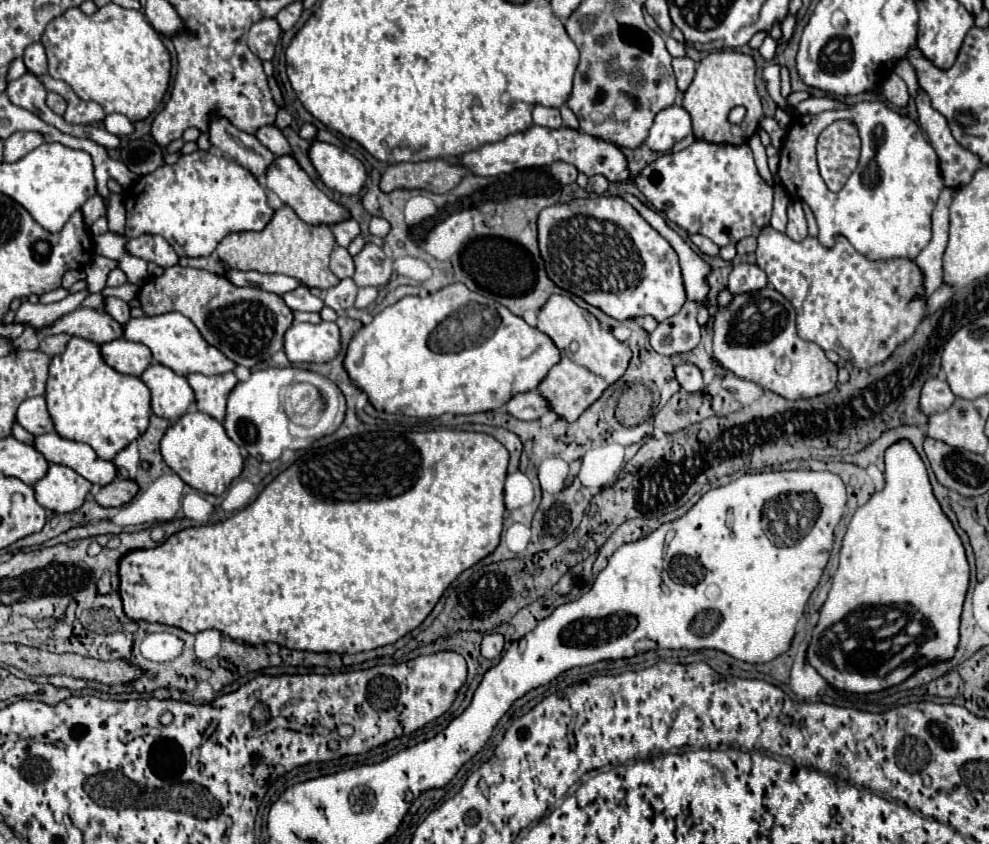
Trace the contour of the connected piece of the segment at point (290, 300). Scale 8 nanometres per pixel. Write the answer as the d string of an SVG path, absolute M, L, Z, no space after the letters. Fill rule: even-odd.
M299 287L299 291L289 291L287 295L283 295L283 299L293 311L317 311L319 313L323 309L323 301L311 295L311 291L307 291L305 287Z

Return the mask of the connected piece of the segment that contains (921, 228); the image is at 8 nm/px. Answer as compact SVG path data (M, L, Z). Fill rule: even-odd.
M857 103L845 111L823 111L817 115L799 115L787 129L787 137L781 147L781 163L779 163L779 177L785 190L792 199L805 201L819 227L819 241L823 247L831 249L835 245L837 235L845 235L851 245L869 261L889 261L889 259L915 259L931 241L931 213L935 209L937 197L943 191L943 177L939 171L939 159L929 141L925 139L923 131L917 123L883 103ZM835 119L851 119L861 131L861 159L857 171L849 177L847 185L833 193L827 189L823 177L819 175L817 159L815 159L815 145L817 137L827 125Z

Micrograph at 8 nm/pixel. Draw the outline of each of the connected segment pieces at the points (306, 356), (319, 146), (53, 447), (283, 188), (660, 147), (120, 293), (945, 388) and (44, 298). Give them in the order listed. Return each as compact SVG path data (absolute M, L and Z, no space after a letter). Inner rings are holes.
M293 323L285 333L285 353L291 363L327 363L339 351L341 333L337 323Z
M313 141L309 157L321 181L329 189L335 189L343 195L357 195L367 183L367 171L363 163L335 145Z
M55 431L35 437L35 447L49 463L61 463L65 467L71 467L95 485L109 485L117 477L117 467L113 465L113 461L99 459L89 445L63 439Z
M283 155L283 157L277 157L275 163L269 167L267 171L267 187L271 191L275 191L279 195L279 199L289 205L297 217L301 217L305 223L309 225L337 225L341 221L347 221L351 219L351 213L349 209L345 209L343 205L335 203L333 199L329 199L321 189L317 189L317 185L311 181L311 177L299 167L299 163L289 157L289 155Z
M671 105L671 107L659 111L653 127L649 129L649 137L645 143L649 145L651 151L667 153L673 149L673 145L677 141L681 141L689 133L691 133L689 113L679 105Z
M125 283L123 287L105 287L103 289L103 295L105 297L119 297L123 301L133 301L137 297L137 291L139 287L133 285L133 283Z
M927 379L927 383L923 385L923 399L921 399L921 407L923 411L927 411L927 415L931 413L941 413L947 411L953 403L955 403L955 395L949 389L949 383L945 379Z
M60 287L52 292L45 293L39 297L39 302L43 304L50 304L54 302L61 301L67 295L69 295L69 290L63 287Z

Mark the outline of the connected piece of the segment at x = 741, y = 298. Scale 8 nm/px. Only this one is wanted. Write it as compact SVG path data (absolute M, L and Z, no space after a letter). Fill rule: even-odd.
M771 285L755 293L735 295L727 307L719 307L713 317L713 359L721 363L727 371L761 385L767 391L773 391L785 399L811 399L829 393L837 385L837 367L831 363L823 349L815 343L803 341L795 329L795 309L791 303L777 293Z

